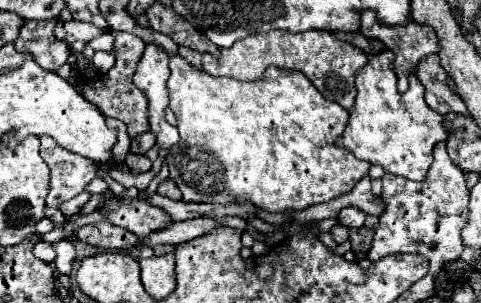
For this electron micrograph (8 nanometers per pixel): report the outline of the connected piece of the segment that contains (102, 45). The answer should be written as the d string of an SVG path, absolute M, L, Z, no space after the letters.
M103 33L103 35L99 35L99 37L95 37L93 41L91 41L91 47L95 49L95 51L111 51L113 53L113 35L111 33Z

